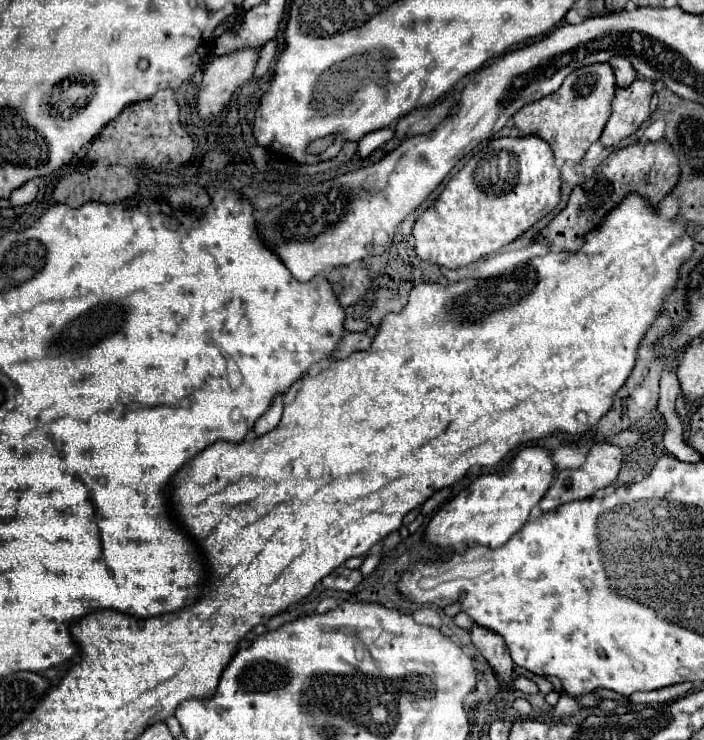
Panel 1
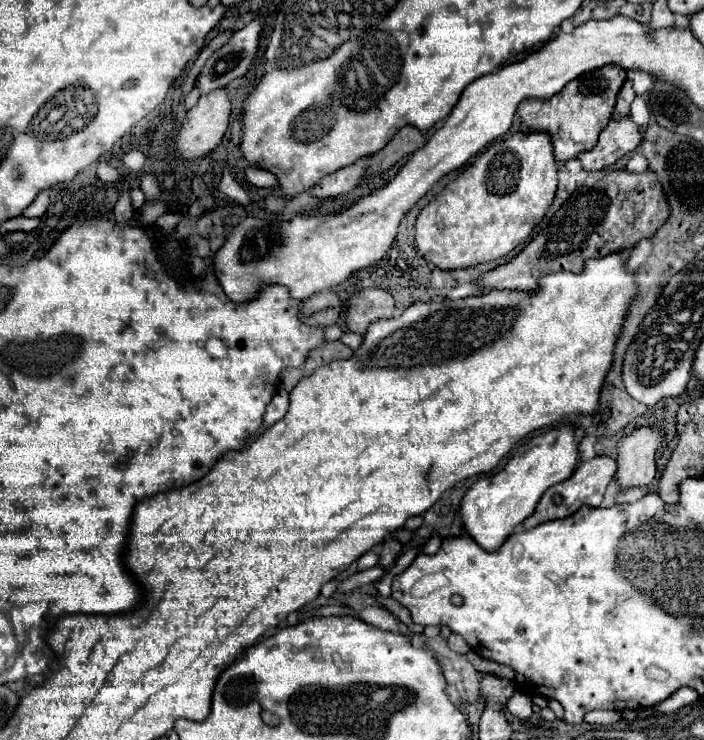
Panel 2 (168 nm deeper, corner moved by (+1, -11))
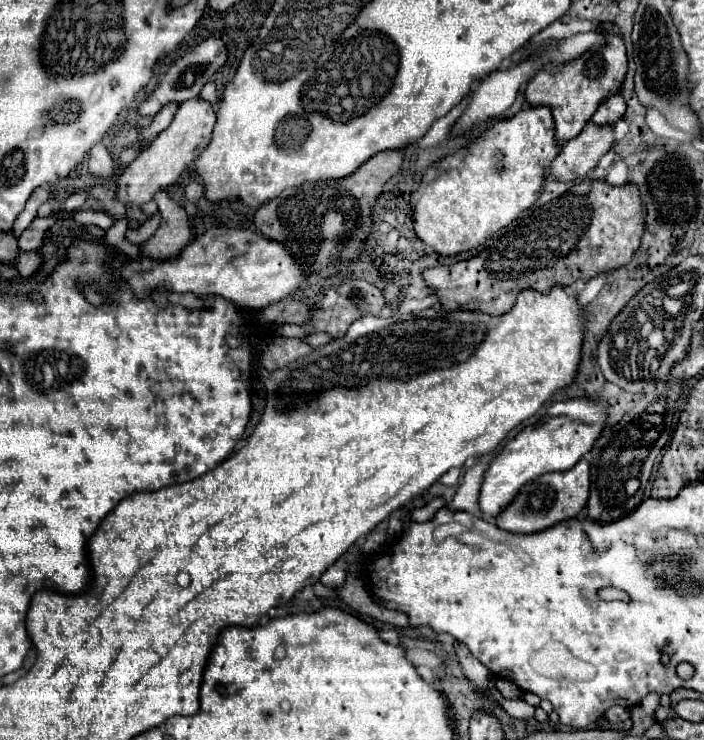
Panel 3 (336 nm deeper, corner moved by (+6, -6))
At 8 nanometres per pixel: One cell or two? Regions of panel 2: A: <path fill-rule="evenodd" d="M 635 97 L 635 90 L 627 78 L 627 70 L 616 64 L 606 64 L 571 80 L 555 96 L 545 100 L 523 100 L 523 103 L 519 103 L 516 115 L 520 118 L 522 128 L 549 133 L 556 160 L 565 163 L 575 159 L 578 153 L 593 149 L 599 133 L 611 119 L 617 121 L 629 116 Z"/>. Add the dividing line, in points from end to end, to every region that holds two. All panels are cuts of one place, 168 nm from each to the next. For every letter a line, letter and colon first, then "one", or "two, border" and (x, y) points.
A: two, border (627, 79), (618, 92), (611, 114), (612, 118)

